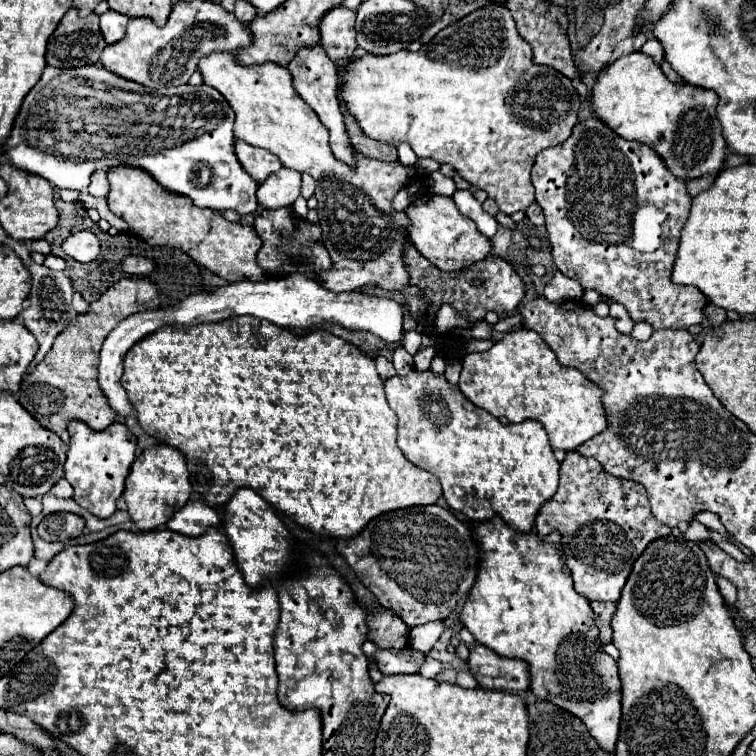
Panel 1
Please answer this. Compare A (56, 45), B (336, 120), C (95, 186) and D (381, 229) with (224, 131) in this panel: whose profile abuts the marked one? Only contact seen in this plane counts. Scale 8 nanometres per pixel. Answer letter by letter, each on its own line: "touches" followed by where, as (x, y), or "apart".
A: touches (69, 67)
B: apart
C: touches (93, 174)
D: touches (227, 103)

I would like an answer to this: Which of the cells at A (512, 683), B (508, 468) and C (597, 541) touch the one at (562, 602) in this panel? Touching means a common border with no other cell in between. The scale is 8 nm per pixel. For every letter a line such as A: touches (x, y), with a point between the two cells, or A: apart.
A: touches (509, 657)
B: touches (505, 523)
C: touches (564, 561)

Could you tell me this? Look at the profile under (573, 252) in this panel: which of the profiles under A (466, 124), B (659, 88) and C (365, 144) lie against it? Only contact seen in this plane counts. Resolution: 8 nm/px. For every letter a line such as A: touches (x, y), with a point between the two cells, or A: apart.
A: touches (542, 151)
B: touches (642, 144)
C: apart

